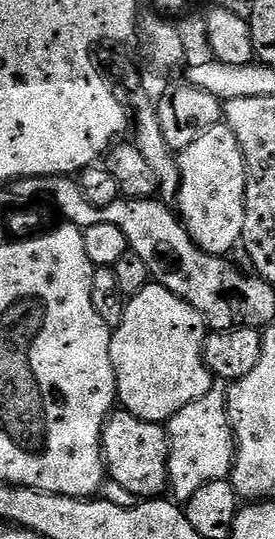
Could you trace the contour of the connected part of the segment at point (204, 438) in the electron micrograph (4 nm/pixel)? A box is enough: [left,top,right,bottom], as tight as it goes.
[167,380,235,503]

